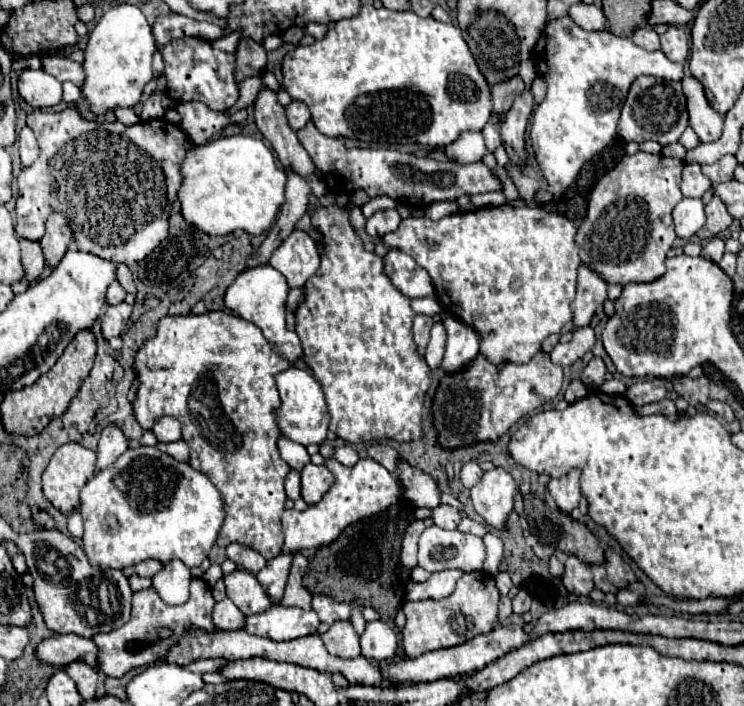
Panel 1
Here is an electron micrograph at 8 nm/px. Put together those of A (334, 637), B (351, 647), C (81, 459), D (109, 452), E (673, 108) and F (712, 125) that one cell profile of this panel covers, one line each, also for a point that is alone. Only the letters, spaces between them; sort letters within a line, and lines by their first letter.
A B
C
D
E
F

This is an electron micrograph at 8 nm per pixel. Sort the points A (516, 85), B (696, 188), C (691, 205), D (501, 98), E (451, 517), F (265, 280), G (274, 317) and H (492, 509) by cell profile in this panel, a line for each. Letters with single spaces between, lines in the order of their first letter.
A D
B
C
E
F G
H

